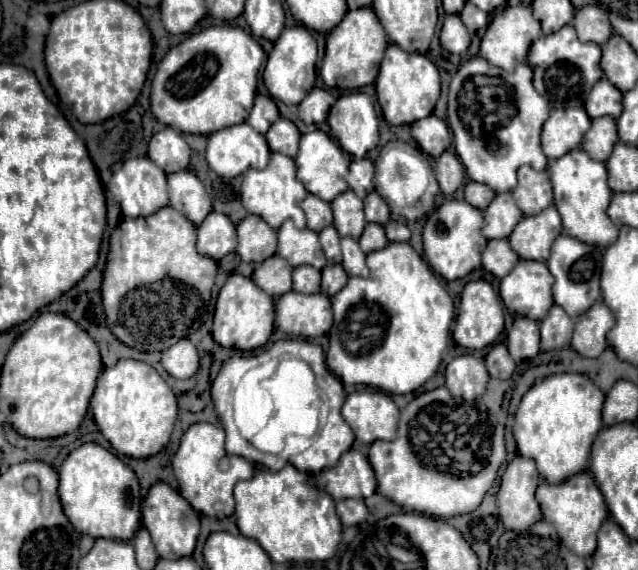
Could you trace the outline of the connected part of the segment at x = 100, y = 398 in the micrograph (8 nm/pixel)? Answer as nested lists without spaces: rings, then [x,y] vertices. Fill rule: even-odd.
[[[119,360],[97,378],[91,412],[99,430],[117,452],[131,458],[149,458],[169,442],[177,418],[177,398],[153,366],[139,360]]]

